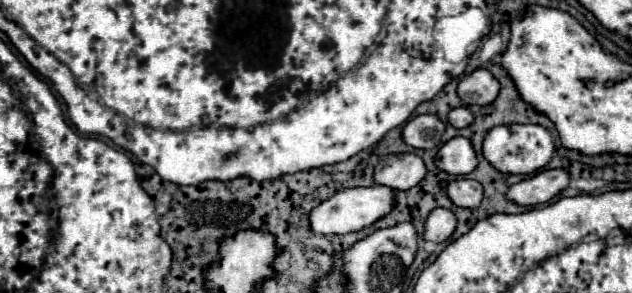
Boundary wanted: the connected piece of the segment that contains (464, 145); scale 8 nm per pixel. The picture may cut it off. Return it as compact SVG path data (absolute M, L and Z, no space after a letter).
M456 136L446 142L436 154L436 166L454 176L466 176L478 166L476 150L464 136Z

